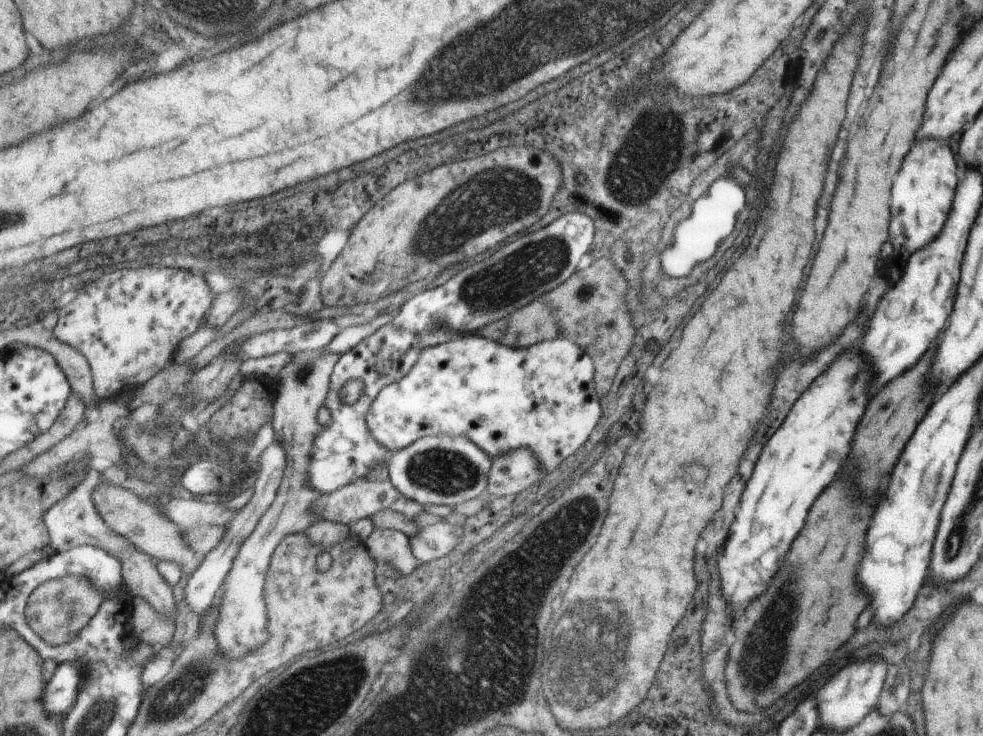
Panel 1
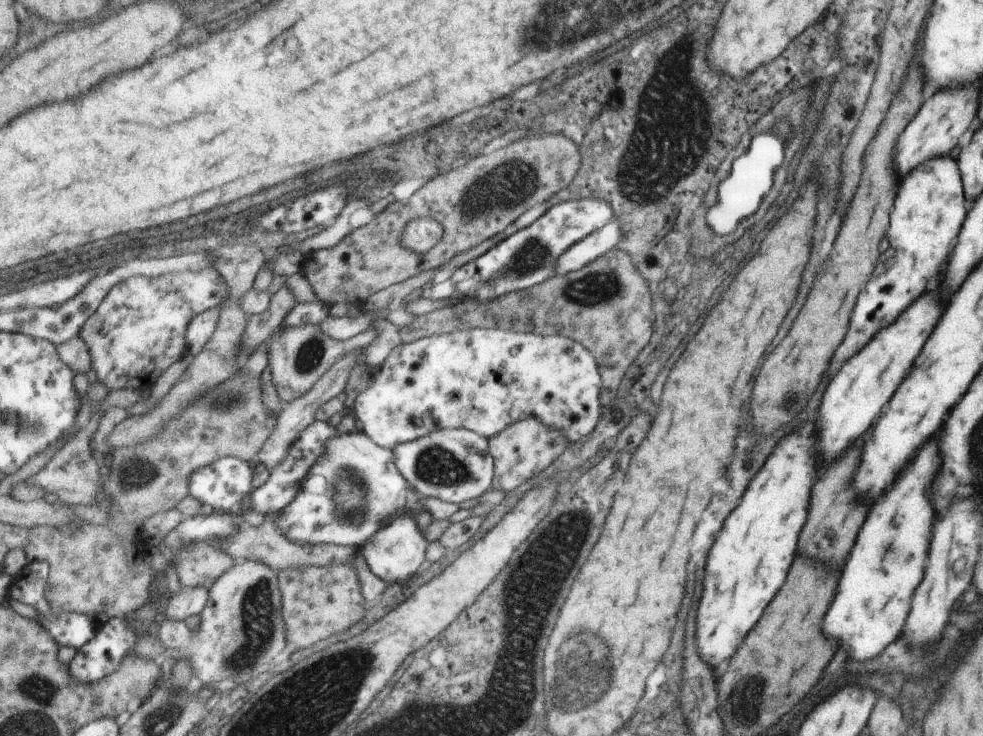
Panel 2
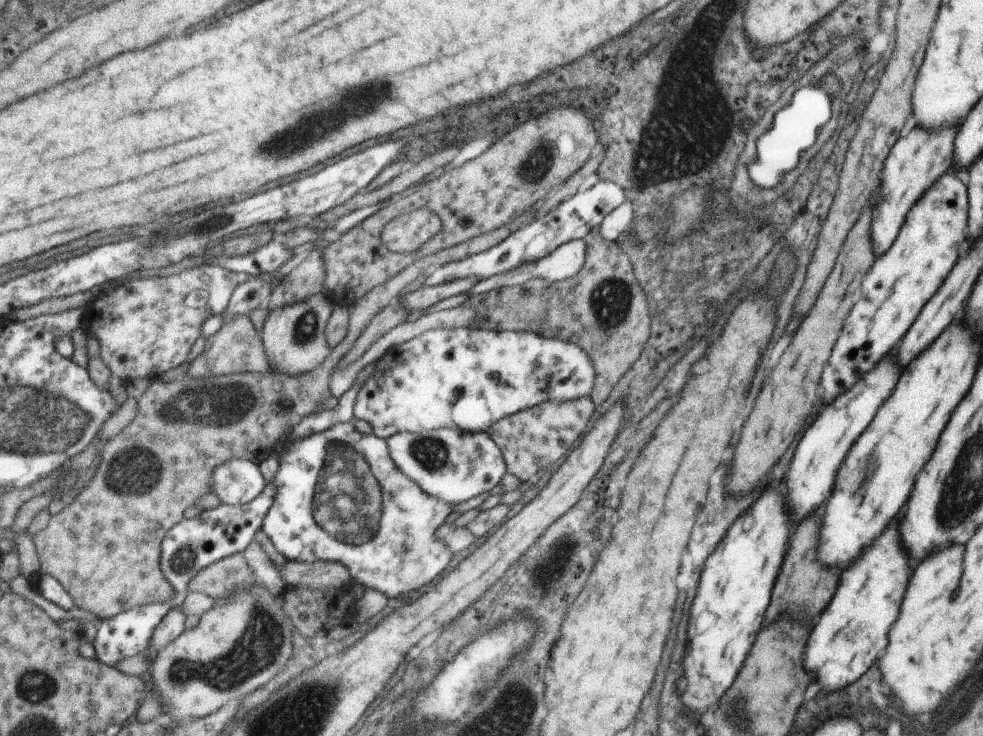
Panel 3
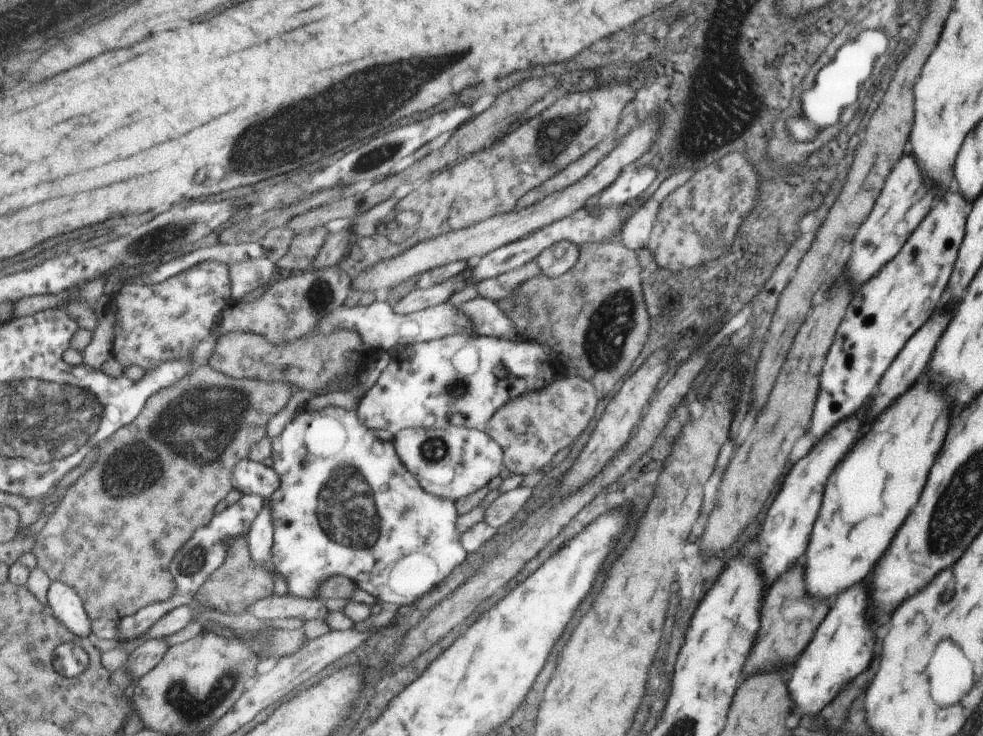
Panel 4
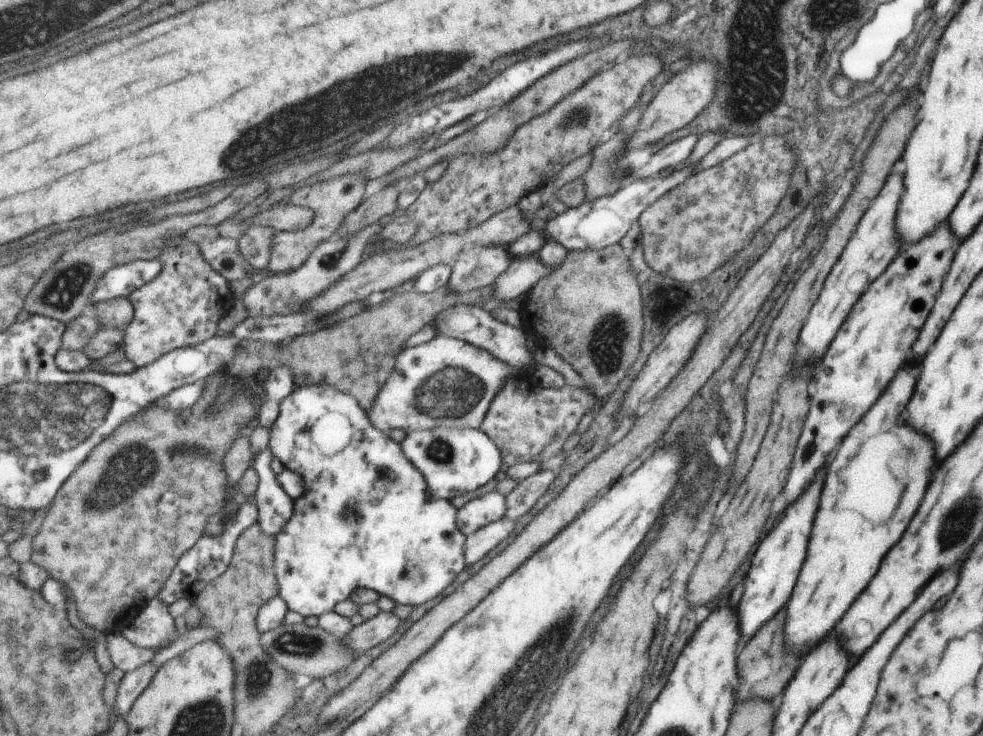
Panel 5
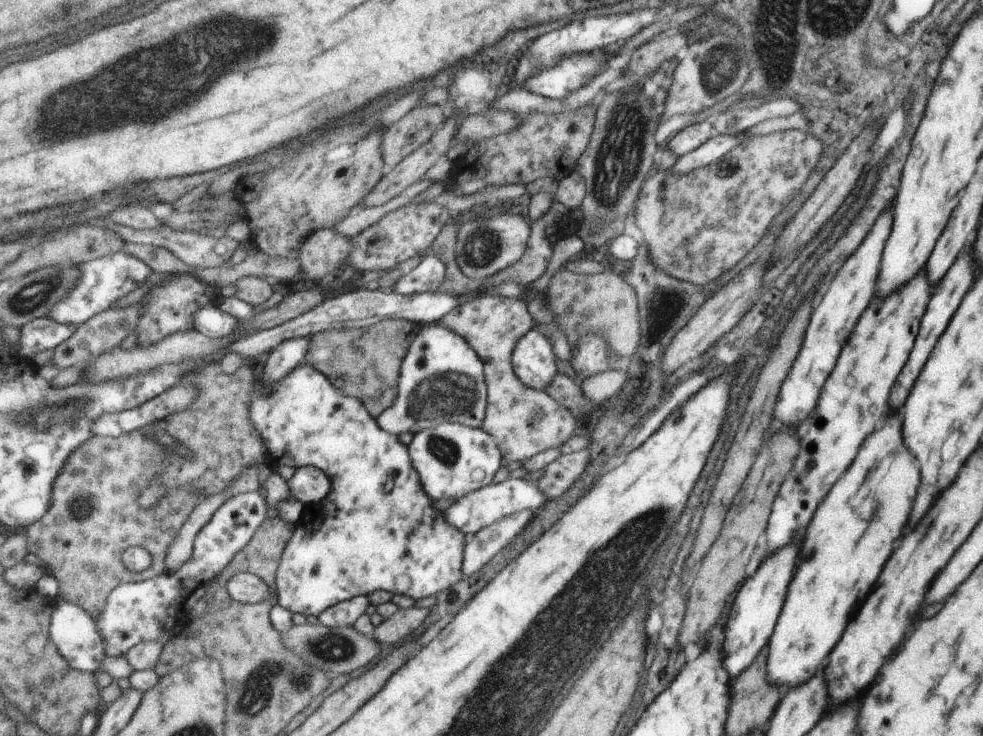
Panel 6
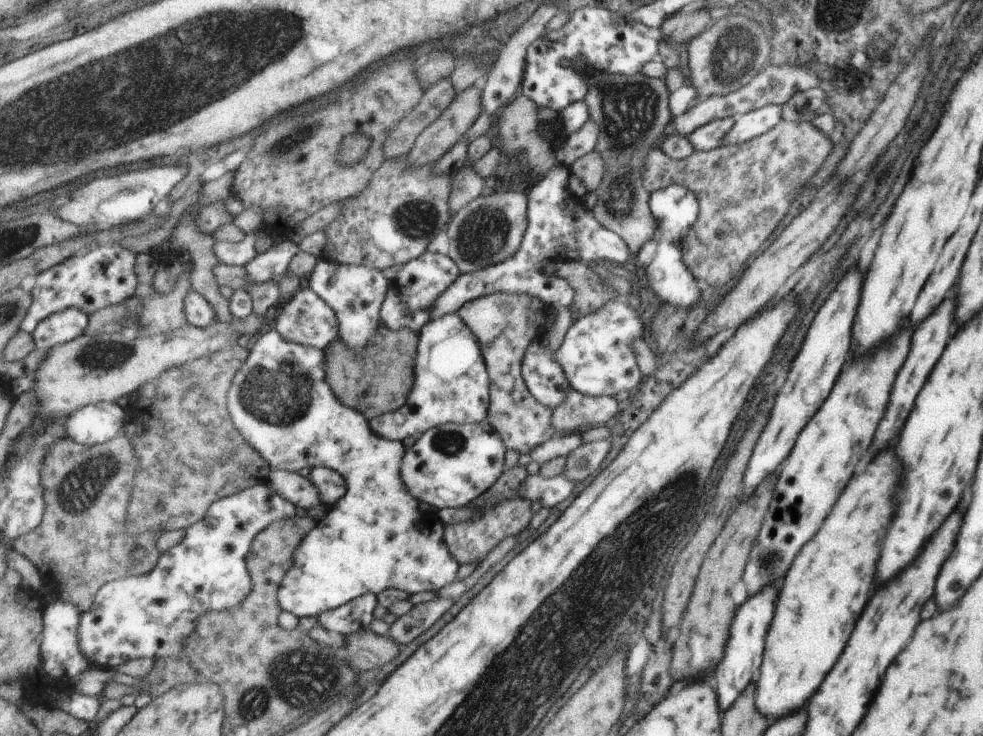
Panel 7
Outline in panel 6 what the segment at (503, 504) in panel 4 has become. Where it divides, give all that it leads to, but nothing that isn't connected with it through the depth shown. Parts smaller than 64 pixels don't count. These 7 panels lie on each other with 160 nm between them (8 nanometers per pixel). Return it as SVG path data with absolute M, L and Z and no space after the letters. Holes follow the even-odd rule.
M586 448L581 449L576 453L558 456L545 467L545 471L535 484L547 502L565 492L565 489L584 470L585 465L591 462L592 455L594 453L587 451Z

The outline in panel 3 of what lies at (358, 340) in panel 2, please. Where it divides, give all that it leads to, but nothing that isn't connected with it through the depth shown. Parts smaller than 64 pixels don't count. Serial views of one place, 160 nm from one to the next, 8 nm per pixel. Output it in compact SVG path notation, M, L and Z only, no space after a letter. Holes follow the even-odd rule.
M323 290L305 299L303 303L281 307L268 314L261 337L273 370L289 376L299 376L313 372L329 358L329 353L333 350L326 336L326 330L335 307L335 302L331 302L327 292Z

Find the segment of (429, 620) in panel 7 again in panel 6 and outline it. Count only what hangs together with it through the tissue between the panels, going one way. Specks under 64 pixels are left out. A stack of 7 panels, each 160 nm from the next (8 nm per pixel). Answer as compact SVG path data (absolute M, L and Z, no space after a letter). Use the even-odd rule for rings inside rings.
M409 607L408 609L399 609L397 614L376 626L373 638L382 646L392 646L407 638L411 632L415 632L423 620L428 615L429 609Z

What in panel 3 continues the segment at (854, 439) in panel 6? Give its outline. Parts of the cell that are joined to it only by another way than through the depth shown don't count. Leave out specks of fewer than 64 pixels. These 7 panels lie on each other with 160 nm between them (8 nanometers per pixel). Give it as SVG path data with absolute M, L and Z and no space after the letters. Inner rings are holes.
M947 173L945 176L941 175L937 182L933 183L931 187L928 188L927 191L924 192L923 196L919 198L919 202L909 210L909 214L907 214L907 218L905 218L905 223L901 226L896 239L897 244L893 244L893 252L885 251L882 255L879 255L876 258L877 264L873 263L871 270L863 276L863 282L860 284L860 295L855 303L853 303L853 312L849 312L849 324L845 324L845 330L840 331L840 336L837 339L837 346L833 346L832 352L833 354L829 355L829 362L827 362L827 366L825 366L825 376L821 376L821 388L823 388L823 400L825 402L831 402L835 396L837 396L837 392L843 392L843 390L847 390L861 374L864 376L864 372L871 371L875 368L876 364L880 362L881 358L885 356L885 352L893 352L895 351L897 342L903 340L903 336L905 332L907 332L907 328L912 326L913 320L919 316L921 312L921 306L925 304L925 302L929 302L929 298L931 298L931 294L939 288L939 284L943 282L943 278L947 276L947 272L951 270L951 266L955 264L955 258L957 258L957 246L963 242L963 236L967 238L967 196L965 196L965 184L961 184L955 176L951 176L951 174Z

